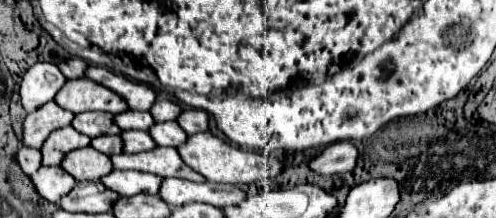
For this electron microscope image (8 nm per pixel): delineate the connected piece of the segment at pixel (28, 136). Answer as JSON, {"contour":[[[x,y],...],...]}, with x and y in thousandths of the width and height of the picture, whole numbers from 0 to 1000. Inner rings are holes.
{"contour":[[[109,463],[77,491],[69,518],[56,518],[44,573],[44,656],[52,674],[81,683],[93,628],[121,583],[141,573],[149,546],[149,518],[117,491]]]}

